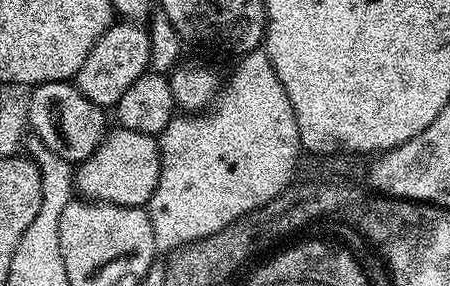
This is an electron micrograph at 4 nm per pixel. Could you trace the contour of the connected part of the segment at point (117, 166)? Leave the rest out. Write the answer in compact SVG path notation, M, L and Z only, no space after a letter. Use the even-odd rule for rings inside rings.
M111 130L102 144L82 163L77 164L74 173L77 194L95 203L146 207L156 189L156 181L160 181L162 155L158 151L158 140L144 133L117 130Z

